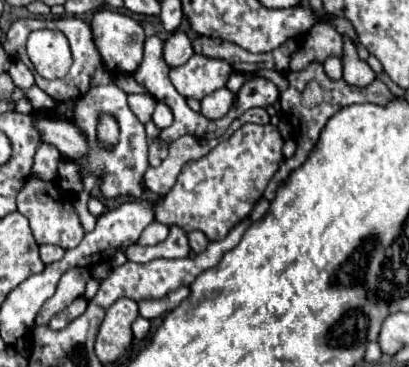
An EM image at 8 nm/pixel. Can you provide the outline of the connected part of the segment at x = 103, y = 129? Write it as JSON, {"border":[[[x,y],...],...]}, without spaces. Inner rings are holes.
{"border":[[[108,115],[98,125],[98,137],[102,139],[102,145],[106,145],[106,147],[110,147],[110,145],[114,145],[118,141],[118,125]]]}

